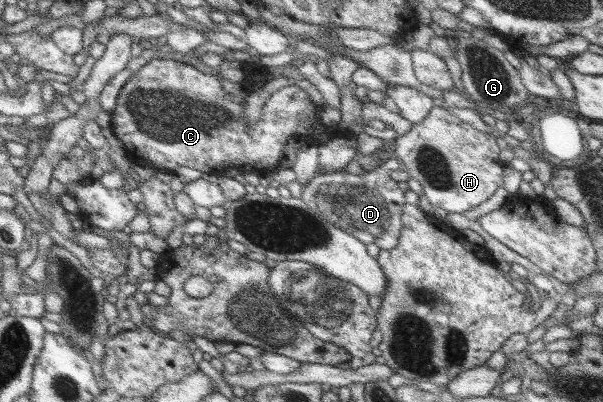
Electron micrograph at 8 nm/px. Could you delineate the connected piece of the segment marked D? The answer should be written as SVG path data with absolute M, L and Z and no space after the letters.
M383 165L363 175L345 171L317 173L302 190L302 201L307 208L325 216L327 221L346 230L365 245L375 243L381 250L386 250L398 244L402 228L402 209L406 204L405 195Z

